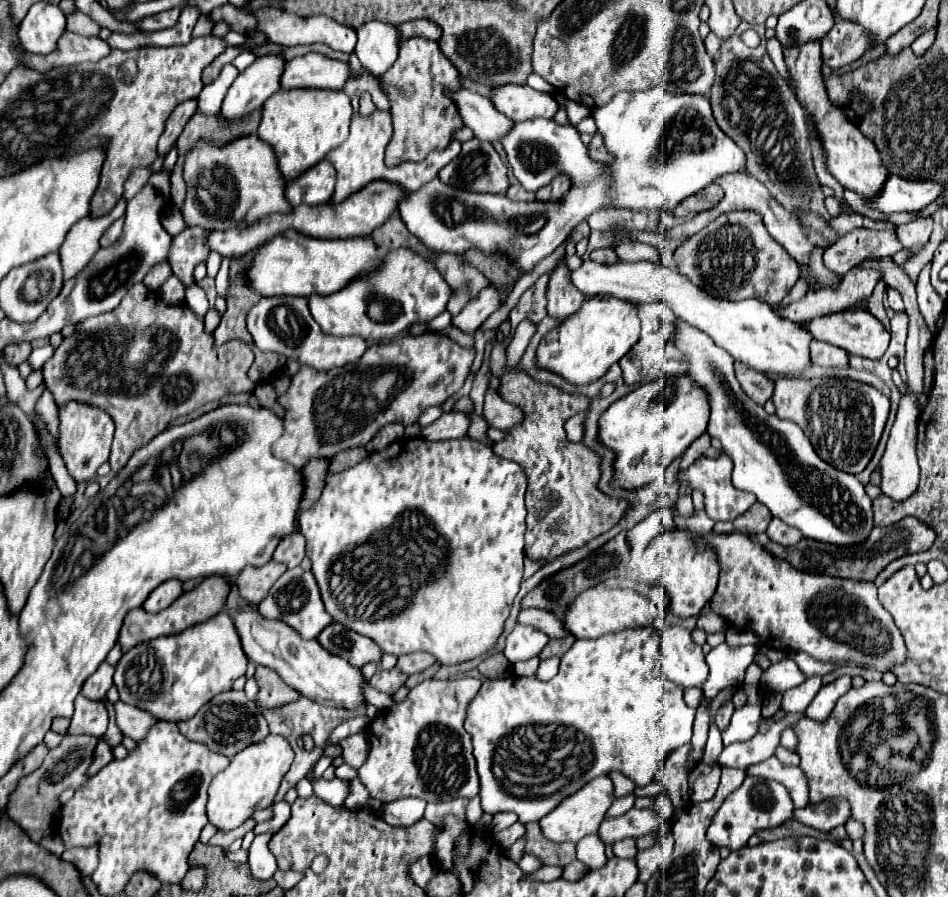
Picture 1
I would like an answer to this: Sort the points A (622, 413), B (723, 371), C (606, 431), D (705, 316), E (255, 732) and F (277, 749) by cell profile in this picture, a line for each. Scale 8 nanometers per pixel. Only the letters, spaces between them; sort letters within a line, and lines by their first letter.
A C
B
D
E
F

